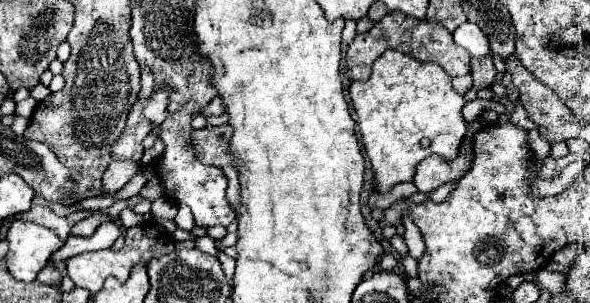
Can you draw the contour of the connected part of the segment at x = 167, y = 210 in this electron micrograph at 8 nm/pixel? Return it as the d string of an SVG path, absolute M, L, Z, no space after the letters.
M160 197L160 199L156 199L154 203L152 203L152 215L158 219L158 217L162 217L162 219L174 219L176 217L176 205L174 203L170 203L168 199L164 199L164 197Z

